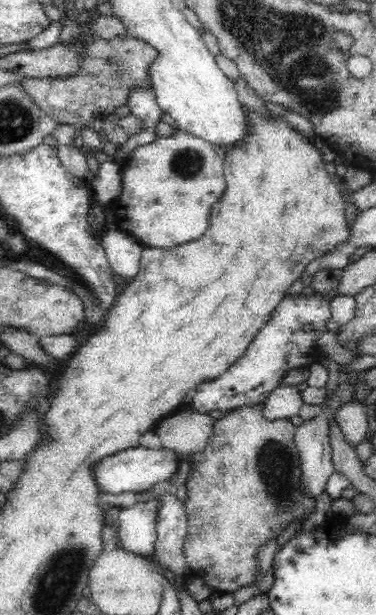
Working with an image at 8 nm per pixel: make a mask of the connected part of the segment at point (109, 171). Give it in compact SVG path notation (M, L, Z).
M113 160L99 164L90 189L92 200L113 205L122 190L121 166Z

